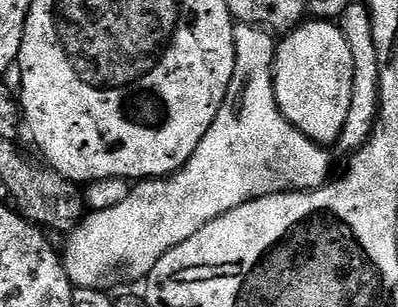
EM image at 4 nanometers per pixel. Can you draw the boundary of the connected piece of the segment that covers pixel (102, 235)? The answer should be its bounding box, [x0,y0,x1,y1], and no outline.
[61,23,331,288]

